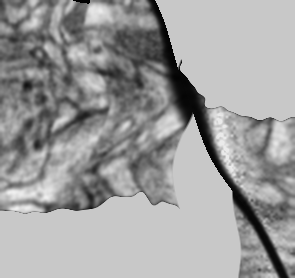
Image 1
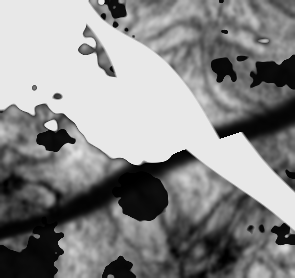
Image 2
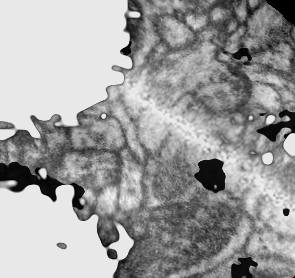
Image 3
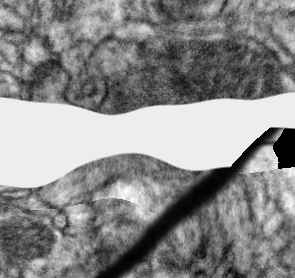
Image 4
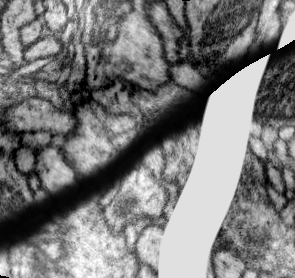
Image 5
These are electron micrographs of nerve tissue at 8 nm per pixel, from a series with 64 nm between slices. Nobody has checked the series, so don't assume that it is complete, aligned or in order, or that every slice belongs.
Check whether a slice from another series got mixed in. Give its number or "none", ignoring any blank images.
none

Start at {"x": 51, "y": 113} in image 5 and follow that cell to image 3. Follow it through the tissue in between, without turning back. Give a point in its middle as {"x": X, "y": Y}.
{"x": 261, "y": 25}

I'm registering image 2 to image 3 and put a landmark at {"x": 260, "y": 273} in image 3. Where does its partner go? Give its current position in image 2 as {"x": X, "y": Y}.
{"x": 254, "y": 5}

